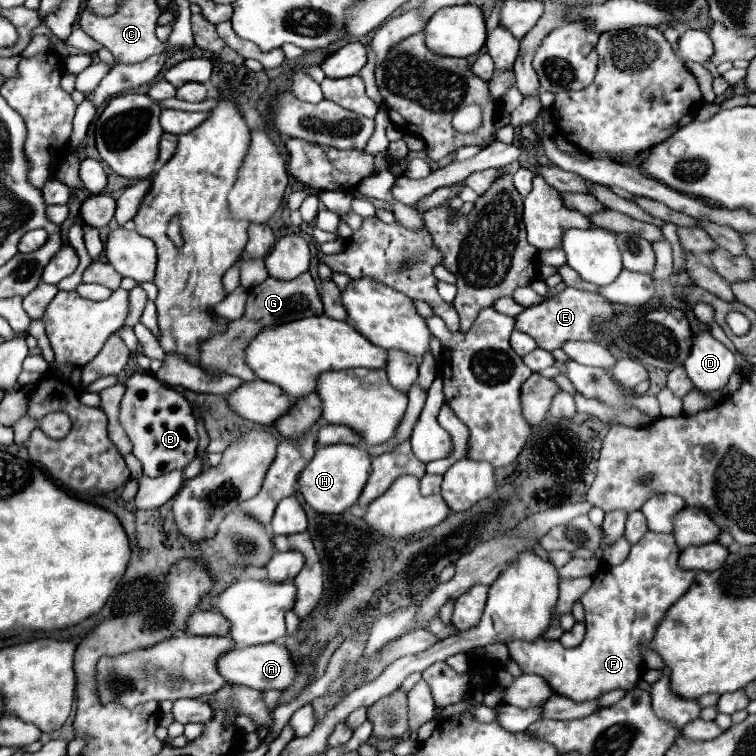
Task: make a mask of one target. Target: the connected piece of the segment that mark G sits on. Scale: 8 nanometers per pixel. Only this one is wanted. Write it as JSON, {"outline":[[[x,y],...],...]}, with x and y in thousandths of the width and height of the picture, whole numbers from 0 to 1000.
{"outline":[[[410,360],[384,370],[384,373],[373,373],[365,368],[352,368],[344,378],[336,378],[328,384],[328,399],[325,399],[325,413],[320,421],[307,423],[302,429],[302,437],[296,442],[280,444],[278,450],[272,450],[265,463],[267,463],[267,481],[272,487],[286,487],[296,495],[304,497],[315,497],[323,505],[336,503],[336,492],[328,487],[325,476],[323,476],[323,463],[325,455],[331,455],[331,450],[352,431],[368,431],[368,429],[378,429],[384,423],[397,423],[405,418],[423,418],[426,413],[426,397],[421,389],[421,381],[410,365]]]}

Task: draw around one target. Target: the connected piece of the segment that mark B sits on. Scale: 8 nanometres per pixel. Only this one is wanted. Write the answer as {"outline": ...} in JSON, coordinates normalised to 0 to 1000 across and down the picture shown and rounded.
{"outline":[[[180,489],[172,495],[156,553],[177,587],[177,603],[190,616],[190,630],[206,632],[217,622],[243,622],[243,616],[257,608],[262,574],[251,534],[238,519],[212,505],[201,492]]]}

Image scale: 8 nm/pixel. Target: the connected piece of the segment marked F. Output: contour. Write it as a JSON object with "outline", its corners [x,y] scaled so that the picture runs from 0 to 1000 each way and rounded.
{"outline":[[[854,704],[854,709],[849,709],[849,714],[844,714],[844,720],[836,722],[831,738],[817,749],[799,749],[786,762],[780,780],[770,788],[767,796],[775,807],[775,844],[767,854],[746,857],[746,854],[741,854],[738,847],[720,847],[720,844],[706,847],[706,849],[677,847],[677,849],[669,849],[675,870],[688,881],[690,889],[717,894],[728,905],[730,915],[749,921],[754,926],[762,926],[762,929],[788,926],[791,921],[810,915],[815,910],[836,913],[841,907],[841,902],[847,899],[847,894],[852,892],[852,873],[844,862],[844,852],[854,852],[854,854],[860,852],[865,833],[876,823],[881,807],[902,786],[907,786],[907,780],[918,770],[921,757],[902,754],[897,749],[897,735],[899,735],[899,725],[889,706]]]}

